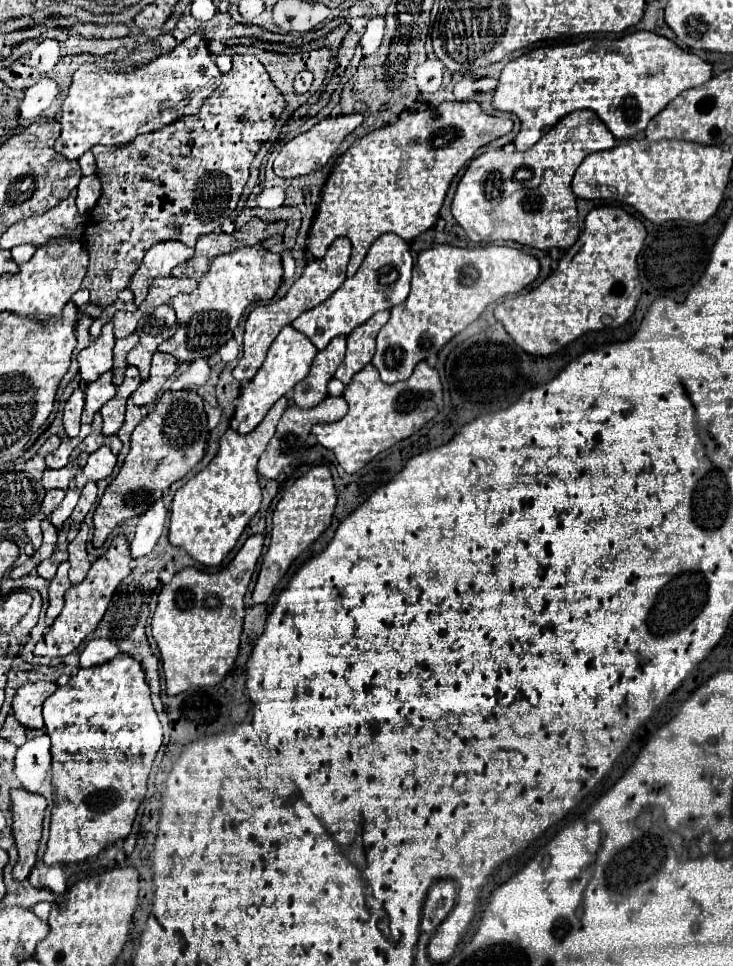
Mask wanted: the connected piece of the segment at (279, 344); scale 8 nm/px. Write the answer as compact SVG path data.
M284 326L282 328L278 338L272 342L262 368L256 372L254 380L250 380L242 388L242 394L238 398L238 406L236 406L234 418L238 420L238 432L240 434L250 434L262 422L262 418L274 406L274 402L280 400L282 396L286 396L300 380L304 380L308 376L310 364L312 364L316 354L318 354L318 350L308 340L308 336L304 336L302 332L298 332L292 326Z

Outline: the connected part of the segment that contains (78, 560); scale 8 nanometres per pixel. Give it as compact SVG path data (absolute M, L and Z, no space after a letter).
M84 524L78 532L78 536L68 544L68 562L70 566L70 582L72 584L80 584L90 568L90 560L88 560L88 552L86 552L86 534L88 534L88 526Z

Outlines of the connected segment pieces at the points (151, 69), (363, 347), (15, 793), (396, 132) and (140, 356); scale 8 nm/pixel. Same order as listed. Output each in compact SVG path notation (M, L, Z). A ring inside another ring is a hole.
M200 34L188 36L182 44L178 44L172 52L162 54L150 64L136 68L134 72L108 72L98 68L96 64L82 64L72 78L68 96L62 102L62 114L58 122L62 124L62 134L54 144L54 150L68 160L78 160L84 152L88 152L96 144L104 146L124 146L130 144L136 136L160 130L182 116L192 116L200 112L202 102L212 96L212 92L220 86L220 70L214 64L214 54L208 52L206 40Z
M390 310L378 312L348 336L348 350L346 350L344 362L336 370L336 378L340 382L346 384L348 380L352 380L352 376L372 360L376 336L380 328L388 322L388 318L390 318Z
M12 790L12 836L18 848L18 864L14 866L14 878L24 882L30 876L30 870L36 864L38 844L42 838L42 820L46 810L46 798L32 794L28 790Z
M442 102L438 108L424 112L404 112L394 124L368 132L334 164L322 188L308 250L314 258L322 258L336 238L350 238L352 256L348 276L354 276L378 236L394 232L410 242L432 228L458 170L478 148L510 130L510 118L488 116L476 102Z
M158 306L150 316L142 318L138 322L138 336L140 342L138 346L128 354L128 364L136 366L140 370L140 378L146 380L148 372L150 372L150 360L154 356L154 352L158 350L158 346L168 340L176 330L176 314L170 306Z

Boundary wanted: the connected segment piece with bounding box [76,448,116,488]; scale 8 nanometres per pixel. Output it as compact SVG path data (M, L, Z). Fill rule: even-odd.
M98 448L94 454L88 456L88 464L80 468L80 474L76 474L76 486L84 488L86 482L98 482L112 474L116 466L116 456L108 448Z

